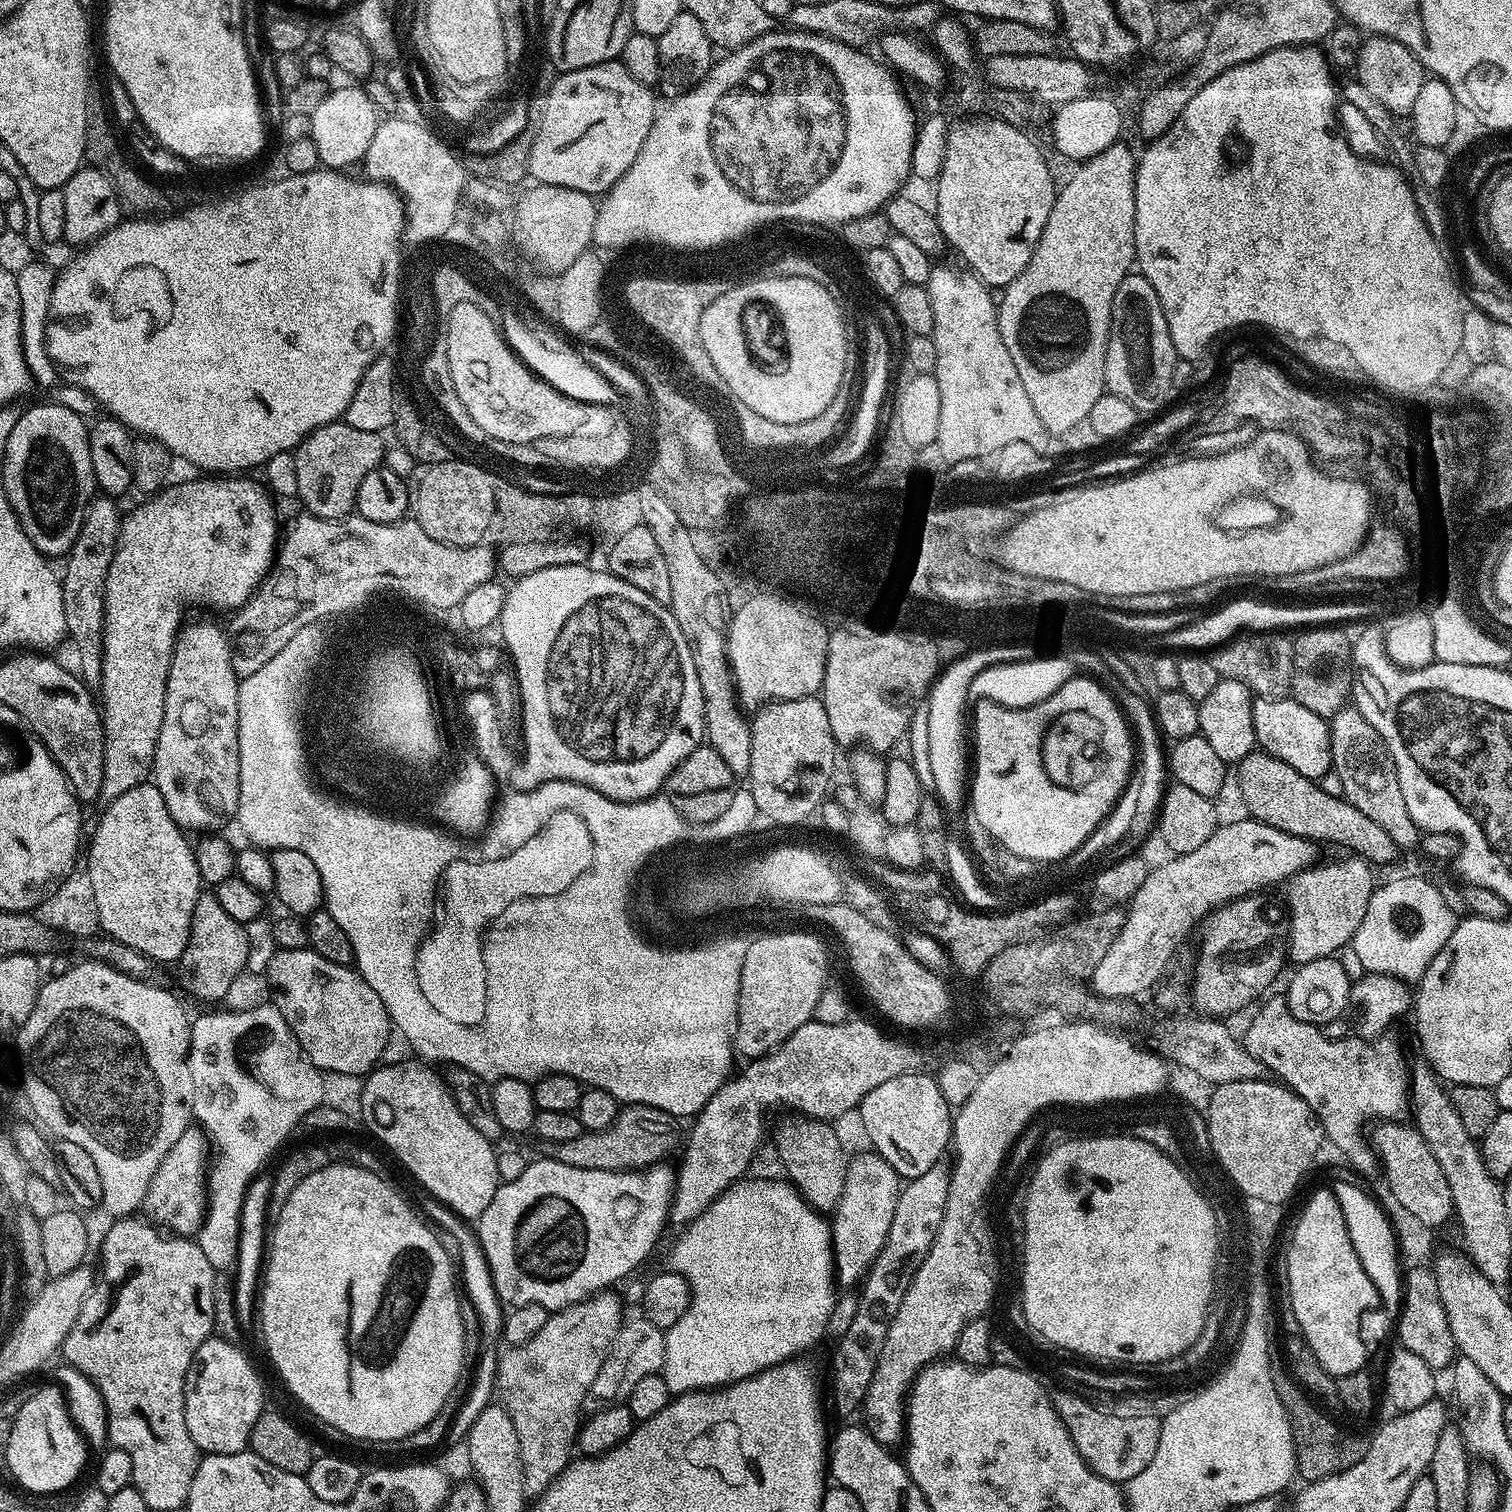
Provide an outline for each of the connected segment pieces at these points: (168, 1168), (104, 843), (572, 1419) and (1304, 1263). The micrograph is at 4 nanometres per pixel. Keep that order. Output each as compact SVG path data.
M189 1126L182 1134L182 1138L178 1138L178 1142L174 1142L174 1146L168 1151L166 1158L162 1158L162 1162L150 1182L150 1190L144 1199L144 1208L146 1212L149 1212L147 1215L153 1221L163 1225L165 1229L171 1230L177 1237L195 1237L204 1224L208 1211L210 1189L206 1173L209 1168L210 1141L205 1136L203 1128Z
M145 782L126 790L116 800L107 805L96 824L92 845L87 845L88 862L86 869L94 886L99 927L119 944L130 946L147 956L149 961L175 965L186 950L190 938L190 926L194 906L202 891L202 881L198 874L198 862L193 845L188 844L185 829L180 828L166 810L166 802L155 783Z
M605 1290L588 1297L582 1303L572 1304L551 1313L546 1324L530 1342L513 1345L507 1349L508 1353L505 1351L499 1357L496 1374L498 1396L504 1408L511 1414L514 1430L518 1433L523 1464L523 1488L527 1497L535 1498L545 1492L571 1461L571 1452L574 1452L576 1436L582 1422L581 1412L585 1396L624 1323L622 1302L614 1293L615 1291Z
M1331 1187L1318 1189L1305 1202L1304 1213L1296 1220L1292 1245L1288 1248L1288 1260L1286 1256L1286 1292L1294 1306L1294 1314L1298 1314L1300 1333L1306 1338L1306 1342L1310 1342L1314 1358L1322 1362L1322 1366L1331 1376L1354 1374L1367 1365L1368 1348L1364 1345L1363 1334L1360 1333L1360 1319L1364 1312L1370 1311L1372 1307L1375 1309L1381 1303L1380 1296L1351 1245L1347 1220L1343 1218L1342 1206Z

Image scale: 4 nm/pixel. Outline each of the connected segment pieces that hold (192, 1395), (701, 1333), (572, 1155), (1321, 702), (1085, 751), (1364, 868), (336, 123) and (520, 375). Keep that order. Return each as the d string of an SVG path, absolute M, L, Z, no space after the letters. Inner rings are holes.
M215 1334L198 1350L194 1361L194 1371L184 1385L184 1413L186 1414L186 1430L190 1430L190 1438L194 1438L201 1453L217 1456L218 1454L234 1454L245 1451L249 1447L251 1431L260 1413L265 1411L264 1384L256 1373L254 1365L248 1361L239 1343L224 1340Z
M745 1178L742 1180L737 1180L736 1183L731 1184L726 1191L718 1197L718 1199L712 1201L712 1205L704 1211L697 1220L692 1221L691 1224L687 1225L683 1229L684 1232L676 1240L676 1245L672 1248L672 1253L669 1254L668 1260L670 1263L671 1271L682 1274L682 1278L686 1278L686 1282L690 1286L692 1291L692 1301L690 1306L686 1310L686 1314L682 1314L682 1318L678 1318L678 1322L674 1322L674 1326L670 1326L664 1334L666 1338L666 1362L664 1363L664 1371L662 1373L666 1386L672 1391L673 1397L678 1397L684 1392L702 1392L705 1390L711 1390L713 1388L723 1388L739 1380L745 1380L751 1376L757 1376L760 1372L766 1370L767 1368L773 1368L779 1364L786 1364L795 1361L797 1358L803 1354L807 1348L812 1348L820 1339L825 1339L825 1332L827 1330L827 1322L830 1320L831 1311L834 1310L836 1302L838 1299L838 1285L836 1282L836 1265L832 1262L832 1230L829 1221L825 1219L821 1213L817 1212L816 1209L812 1208L811 1205L804 1200L803 1196L796 1191L795 1187L787 1179L784 1180L751 1180L751 1178Z
M629 1104L621 1107L620 1113L606 1126L606 1130L584 1131L578 1138L570 1142L555 1145L554 1159L566 1162L566 1166L578 1166L578 1170L606 1170L607 1172L638 1172L641 1168L649 1168L655 1164L665 1163L668 1155L676 1148L677 1117L666 1114L666 1110L658 1110L654 1106Z
M1340 626L1309 627L1301 631L1301 636L1297 635L1292 642L1294 674L1291 699L1327 722L1349 703L1354 683L1352 640L1343 630Z
M1080 674L1066 681L1055 694L1036 705L1029 706L1029 708L1007 708L1004 705L995 704L994 701L975 701L976 773L973 771L970 776L971 811L978 818L978 822L982 822L982 826L986 826L986 830L990 830L990 834L994 834L994 838L998 838L998 842L1002 842L1002 846L1006 846L1006 850L1014 850L1014 854L1031 860L1061 860L1071 854L1074 848L1079 847L1103 823L1105 817L1115 807L1116 801L1121 796L1121 792L1124 791L1125 785L1130 779L1130 773L1133 771L1131 768L1134 740L1130 735L1130 728L1126 723L1124 713L1121 712L1120 705L1114 699L1113 693L1108 693L1103 686L1105 686L1103 683Z
M1359 855L1346 856L1345 860L1332 860L1329 864L1317 862L1287 881L1288 954L1293 965L1336 956L1341 949L1351 945L1358 926L1362 926L1366 906L1370 906L1374 891L1374 868Z
M363 87L357 88L336 88L329 91L326 98L322 98L318 110L314 110L311 116L313 120L312 141L314 146L318 146L318 158L321 165L328 170L348 170L351 164L359 165L366 155L370 142L373 141L374 132L378 123L378 109L374 102L365 94Z
M459 302L448 318L450 379L466 406L466 414L493 438L531 445L536 439L583 433L595 418L595 404L583 404L540 379L512 351L501 325L478 306Z

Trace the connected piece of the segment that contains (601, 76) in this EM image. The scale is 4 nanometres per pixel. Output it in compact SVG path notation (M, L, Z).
M619 59L559 73L546 98L546 115L529 152L527 175L541 184L566 186L593 198L608 192L620 181L622 174L630 170L654 126L658 107L657 97L654 92L652 97L652 92L653 89L638 82L638 78L634 78Z

